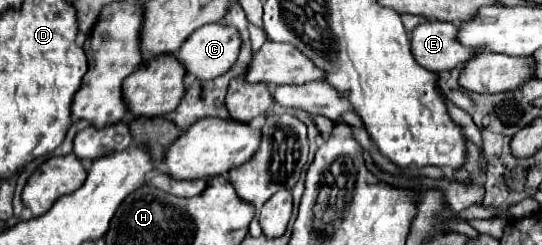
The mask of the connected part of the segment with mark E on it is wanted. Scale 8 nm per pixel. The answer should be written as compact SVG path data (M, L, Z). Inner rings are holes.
M426 21L418 25L410 33L414 59L436 73L464 65L476 51L462 49L462 45L454 41L454 29L458 29L458 25L440 21Z

